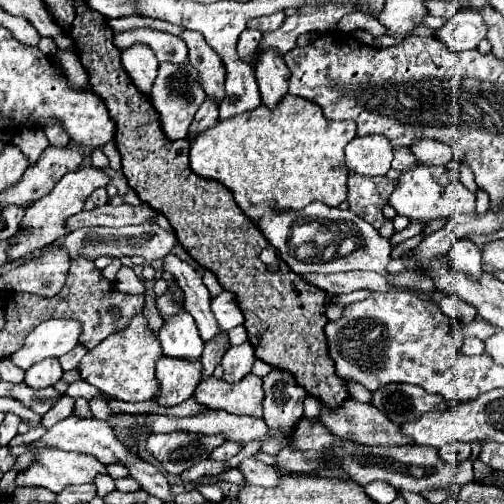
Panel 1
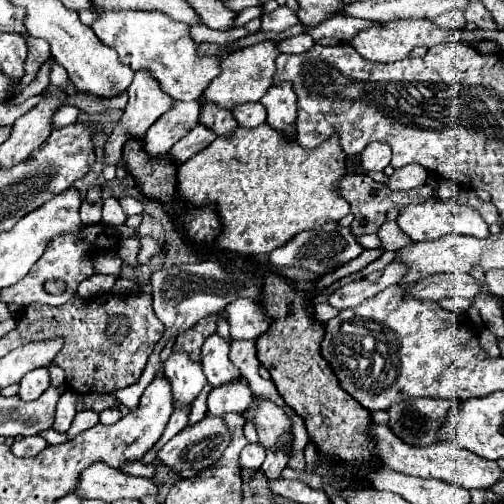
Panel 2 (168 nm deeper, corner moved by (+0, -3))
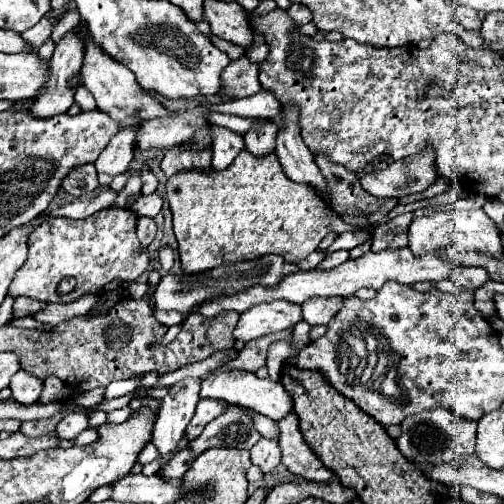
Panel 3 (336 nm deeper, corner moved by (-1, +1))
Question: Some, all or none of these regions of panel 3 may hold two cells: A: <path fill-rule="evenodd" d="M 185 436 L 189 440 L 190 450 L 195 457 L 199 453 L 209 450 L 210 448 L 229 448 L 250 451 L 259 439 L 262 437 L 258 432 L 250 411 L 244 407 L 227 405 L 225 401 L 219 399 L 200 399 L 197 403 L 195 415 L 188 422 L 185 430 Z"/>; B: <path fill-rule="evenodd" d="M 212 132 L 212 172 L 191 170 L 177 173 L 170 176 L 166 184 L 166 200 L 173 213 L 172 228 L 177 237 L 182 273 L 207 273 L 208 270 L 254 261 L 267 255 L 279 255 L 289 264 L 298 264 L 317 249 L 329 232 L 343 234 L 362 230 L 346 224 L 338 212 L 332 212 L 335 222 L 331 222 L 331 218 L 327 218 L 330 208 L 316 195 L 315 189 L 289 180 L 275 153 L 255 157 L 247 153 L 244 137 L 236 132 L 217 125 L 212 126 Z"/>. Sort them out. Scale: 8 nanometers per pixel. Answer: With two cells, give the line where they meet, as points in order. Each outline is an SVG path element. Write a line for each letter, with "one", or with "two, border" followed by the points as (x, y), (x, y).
A: two, border (230, 406), (213, 418), (202, 429), (200, 434), (189, 442)
B: two, border (244, 148), (224, 169), (212, 169)

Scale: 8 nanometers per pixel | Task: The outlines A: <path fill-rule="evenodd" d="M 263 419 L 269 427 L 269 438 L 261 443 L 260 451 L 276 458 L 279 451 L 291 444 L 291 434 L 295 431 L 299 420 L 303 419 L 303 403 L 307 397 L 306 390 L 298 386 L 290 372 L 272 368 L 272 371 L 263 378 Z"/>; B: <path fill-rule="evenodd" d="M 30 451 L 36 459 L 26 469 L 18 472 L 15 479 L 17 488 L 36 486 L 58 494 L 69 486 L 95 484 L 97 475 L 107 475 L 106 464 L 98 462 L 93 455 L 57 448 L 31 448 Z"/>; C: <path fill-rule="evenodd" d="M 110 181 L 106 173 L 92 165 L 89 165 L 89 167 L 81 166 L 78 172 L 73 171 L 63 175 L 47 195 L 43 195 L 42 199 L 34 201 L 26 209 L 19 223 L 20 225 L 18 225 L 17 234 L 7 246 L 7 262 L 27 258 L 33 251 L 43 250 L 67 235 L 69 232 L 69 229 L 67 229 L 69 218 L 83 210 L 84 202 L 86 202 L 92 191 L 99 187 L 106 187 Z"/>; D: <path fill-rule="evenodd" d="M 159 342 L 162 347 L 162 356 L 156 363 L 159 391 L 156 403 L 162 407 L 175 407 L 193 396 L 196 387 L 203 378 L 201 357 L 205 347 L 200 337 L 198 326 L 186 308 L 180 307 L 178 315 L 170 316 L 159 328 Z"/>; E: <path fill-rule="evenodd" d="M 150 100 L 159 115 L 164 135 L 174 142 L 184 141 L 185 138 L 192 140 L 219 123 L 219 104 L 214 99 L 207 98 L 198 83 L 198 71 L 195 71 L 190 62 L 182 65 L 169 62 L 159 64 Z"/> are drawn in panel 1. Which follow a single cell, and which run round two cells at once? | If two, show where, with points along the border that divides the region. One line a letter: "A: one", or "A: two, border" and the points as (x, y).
A: one
B: one
C: one
D: two, border (162, 356), (192, 361), (200, 360)
E: two, border (206, 97), (195, 112), (187, 130), (187, 137)

